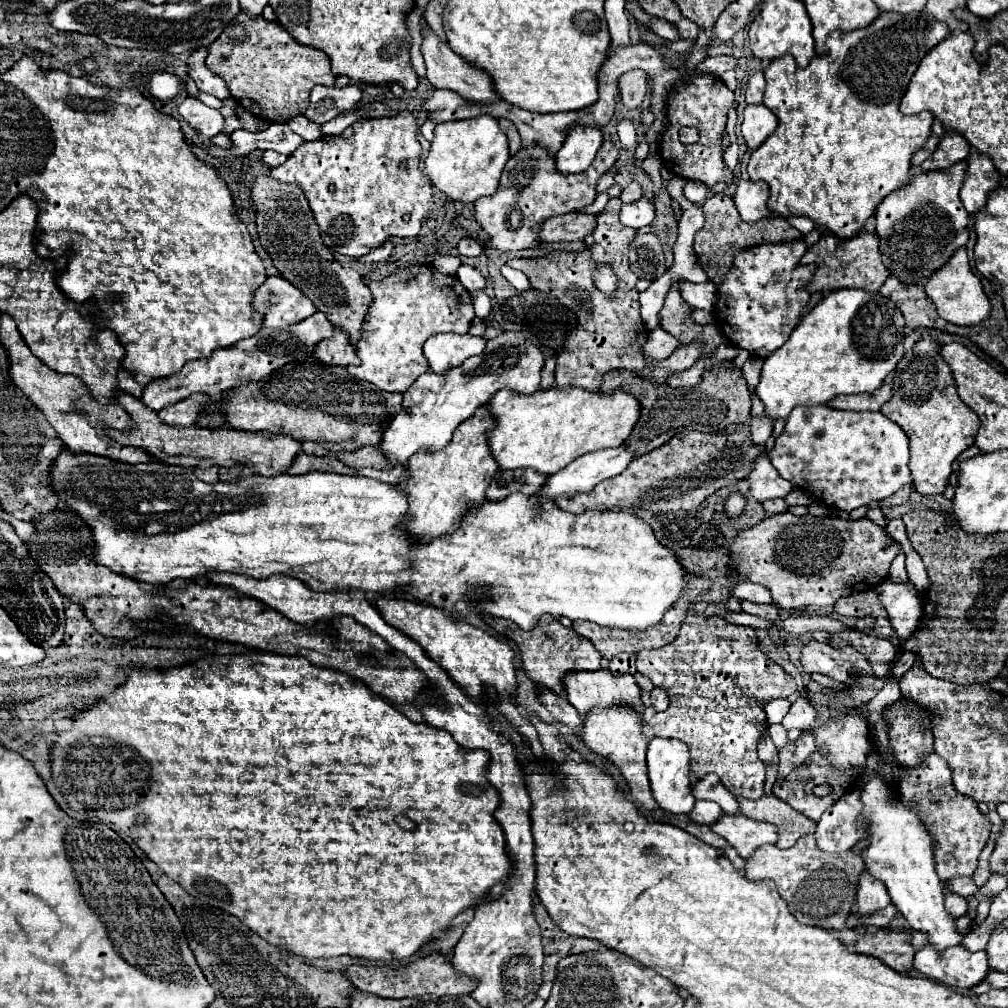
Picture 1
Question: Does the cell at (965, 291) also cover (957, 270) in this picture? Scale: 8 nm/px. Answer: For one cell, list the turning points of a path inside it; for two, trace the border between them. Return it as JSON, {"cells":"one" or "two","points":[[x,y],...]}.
{"cells":"one","points":[[967,279]]}

